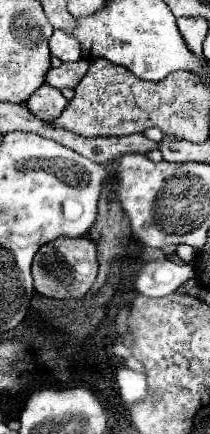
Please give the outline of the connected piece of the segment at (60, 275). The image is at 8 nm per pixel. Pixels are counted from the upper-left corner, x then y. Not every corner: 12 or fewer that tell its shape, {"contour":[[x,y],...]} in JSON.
{"contour":[[59,236],[33,258],[35,290],[83,298],[97,278],[95,242]]}

